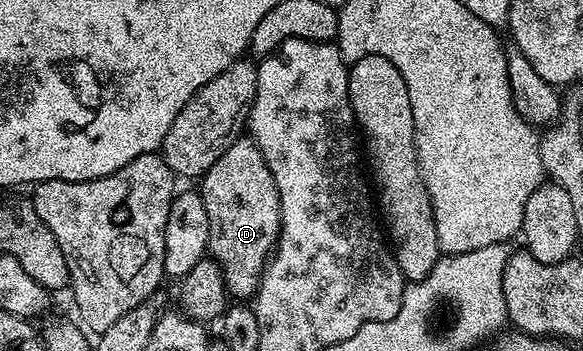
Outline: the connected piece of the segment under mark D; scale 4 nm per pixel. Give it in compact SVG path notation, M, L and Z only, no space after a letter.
M238 138L201 177L205 214L209 214L210 259L221 266L228 297L247 302L259 291L263 271L279 242L279 191L262 150L250 138Z

